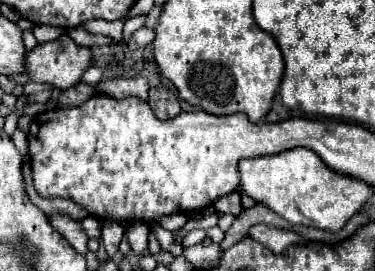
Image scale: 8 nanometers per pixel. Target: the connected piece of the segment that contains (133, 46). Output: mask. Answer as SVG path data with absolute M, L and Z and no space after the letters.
M142 27L142 29L138 29L138 31L130 37L130 41L126 43L126 47L128 47L128 51L136 51L136 49L152 43L152 39L154 39L154 31Z

